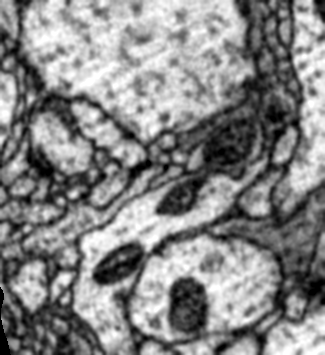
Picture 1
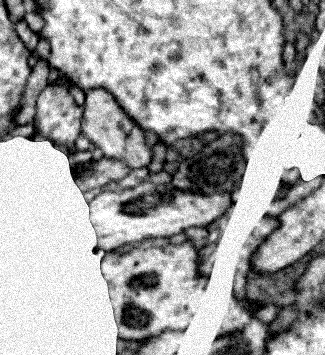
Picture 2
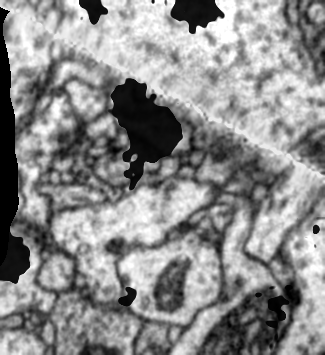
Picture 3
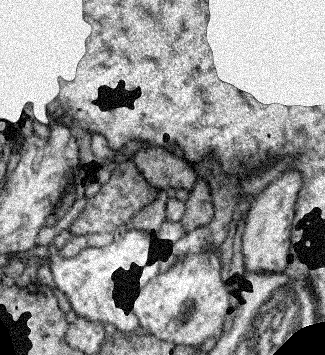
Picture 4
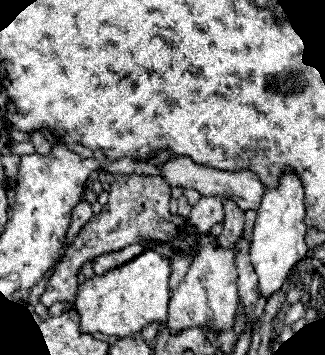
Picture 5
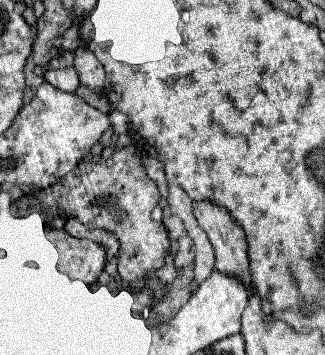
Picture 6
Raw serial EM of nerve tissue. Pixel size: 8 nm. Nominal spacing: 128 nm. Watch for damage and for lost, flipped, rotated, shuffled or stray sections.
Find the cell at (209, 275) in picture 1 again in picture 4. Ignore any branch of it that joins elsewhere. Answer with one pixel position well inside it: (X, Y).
(187, 305)

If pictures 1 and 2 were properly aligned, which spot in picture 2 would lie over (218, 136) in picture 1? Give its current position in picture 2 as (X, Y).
(216, 143)

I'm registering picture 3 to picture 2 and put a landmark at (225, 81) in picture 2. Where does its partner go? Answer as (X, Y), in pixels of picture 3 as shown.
(229, 51)

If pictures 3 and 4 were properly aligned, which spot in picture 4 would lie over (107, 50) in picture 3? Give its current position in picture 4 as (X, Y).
(79, 93)

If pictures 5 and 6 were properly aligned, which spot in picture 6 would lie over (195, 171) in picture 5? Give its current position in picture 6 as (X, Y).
(194, 189)

